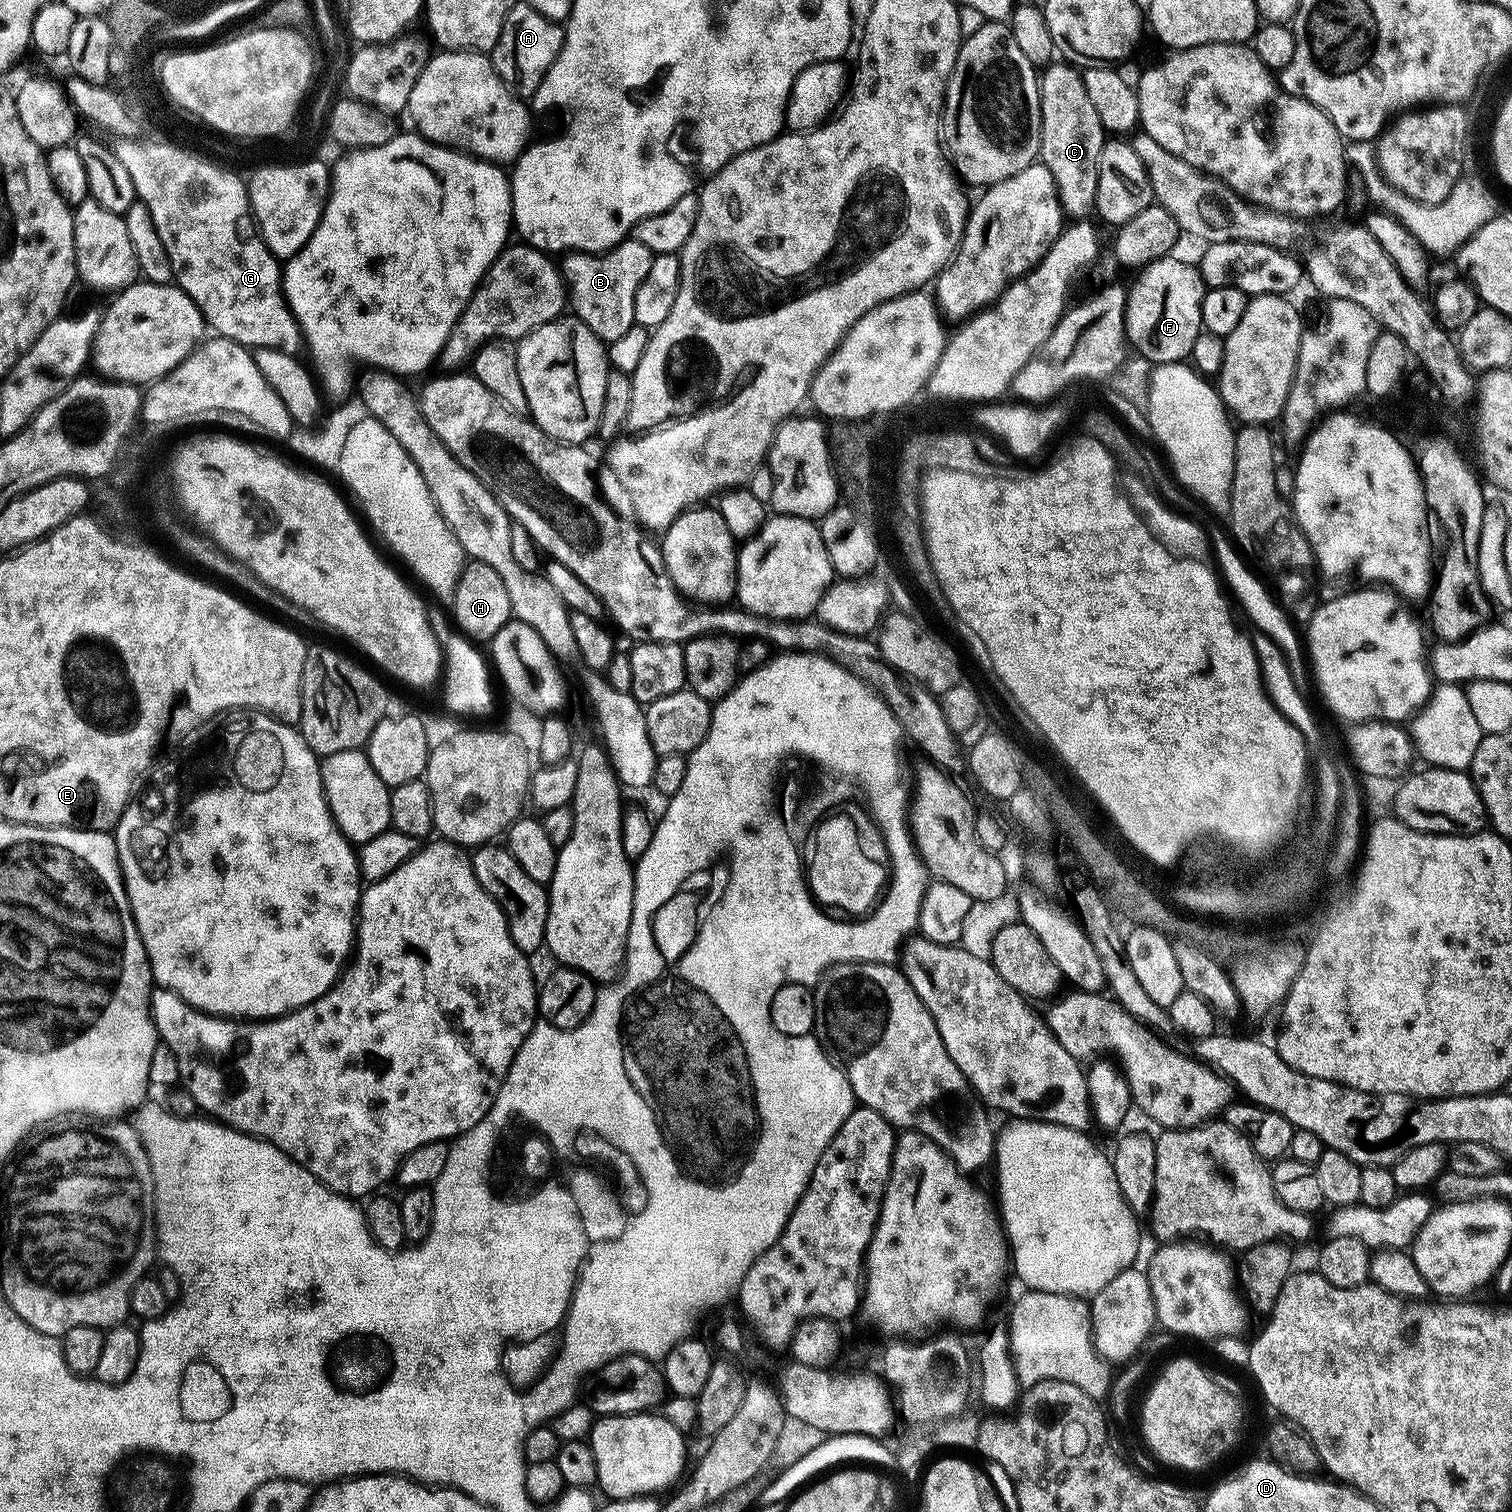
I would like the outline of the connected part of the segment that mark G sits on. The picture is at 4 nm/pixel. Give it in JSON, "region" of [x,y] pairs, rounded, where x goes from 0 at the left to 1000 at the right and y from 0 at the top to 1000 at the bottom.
{"region":[[[92,89],[80,90],[73,93],[73,97],[78,107],[86,114],[92,134],[95,135],[97,139],[99,139],[99,144],[102,144],[104,157],[107,157],[107,163],[110,163],[112,171],[116,187],[130,200],[136,215],[142,222],[149,222],[165,231],[178,230],[198,236],[198,228],[200,230],[202,227],[201,220],[188,196],[186,173],[171,155],[167,136],[164,134],[163,121],[159,120],[155,113],[143,114],[138,110],[137,103],[129,103],[116,95],[93,92]]]}

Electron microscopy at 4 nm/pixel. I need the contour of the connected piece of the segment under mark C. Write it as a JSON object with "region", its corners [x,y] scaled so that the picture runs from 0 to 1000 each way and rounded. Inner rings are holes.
{"region":[[[696,41],[687,48],[688,54],[688,103],[687,108],[691,108],[697,115],[701,135],[709,144],[723,142],[726,128],[726,104],[731,88],[721,62],[718,62],[715,46],[706,41]]]}

